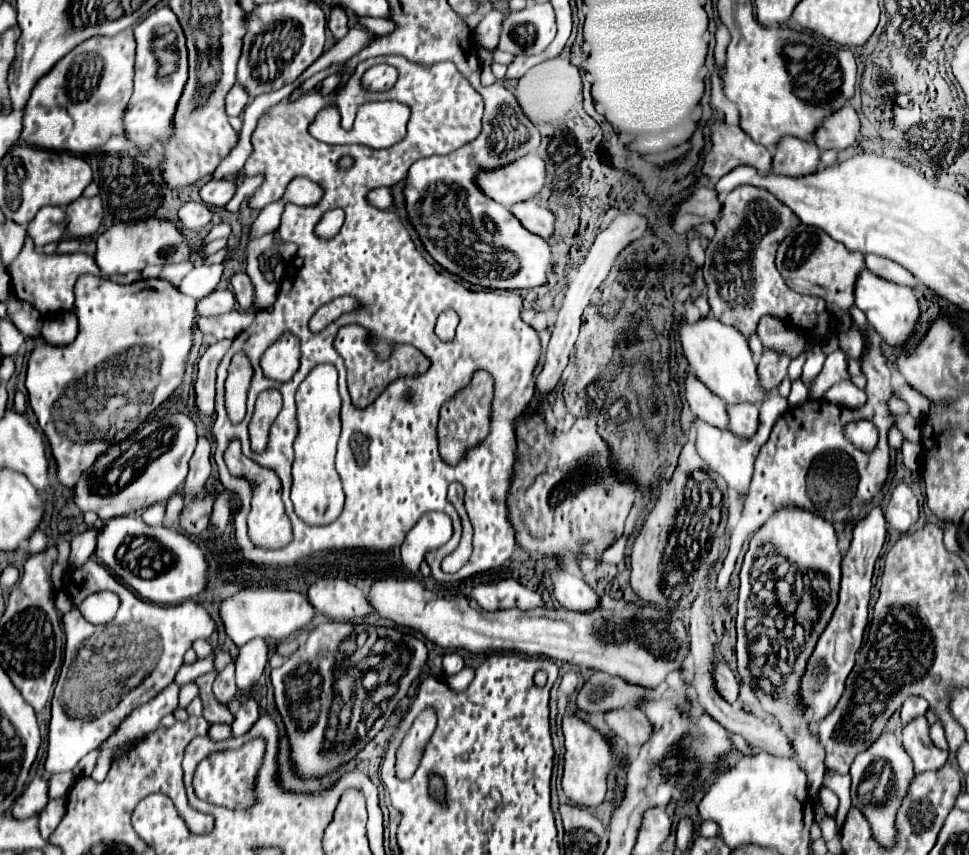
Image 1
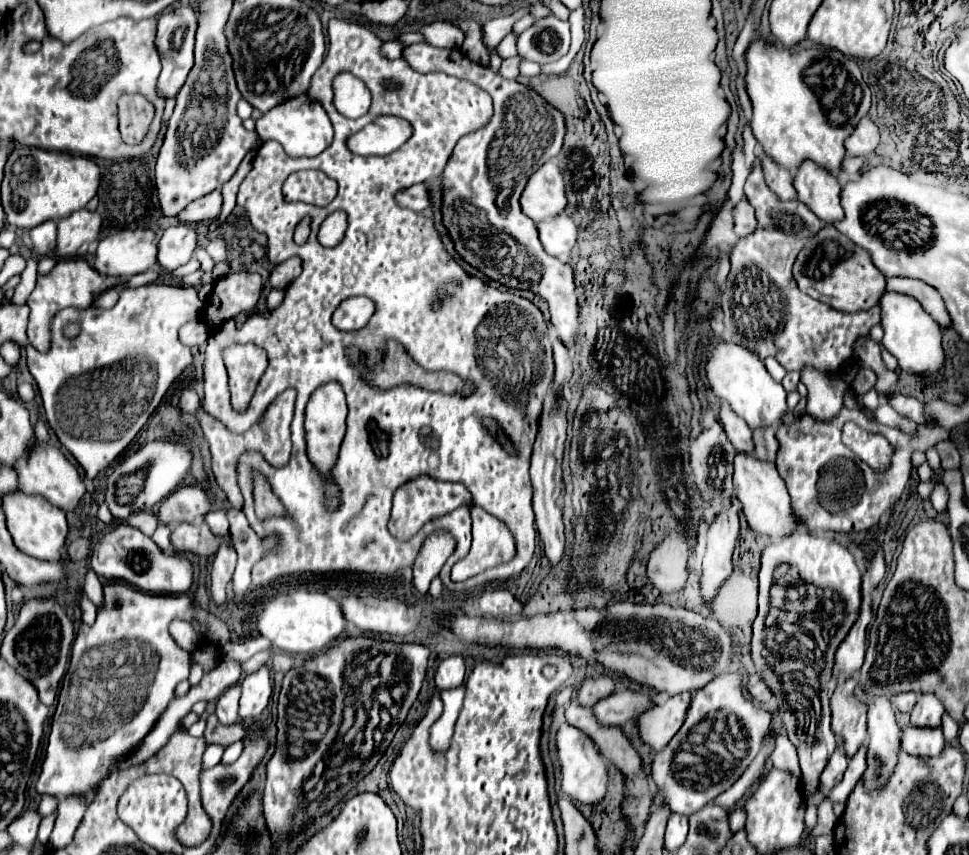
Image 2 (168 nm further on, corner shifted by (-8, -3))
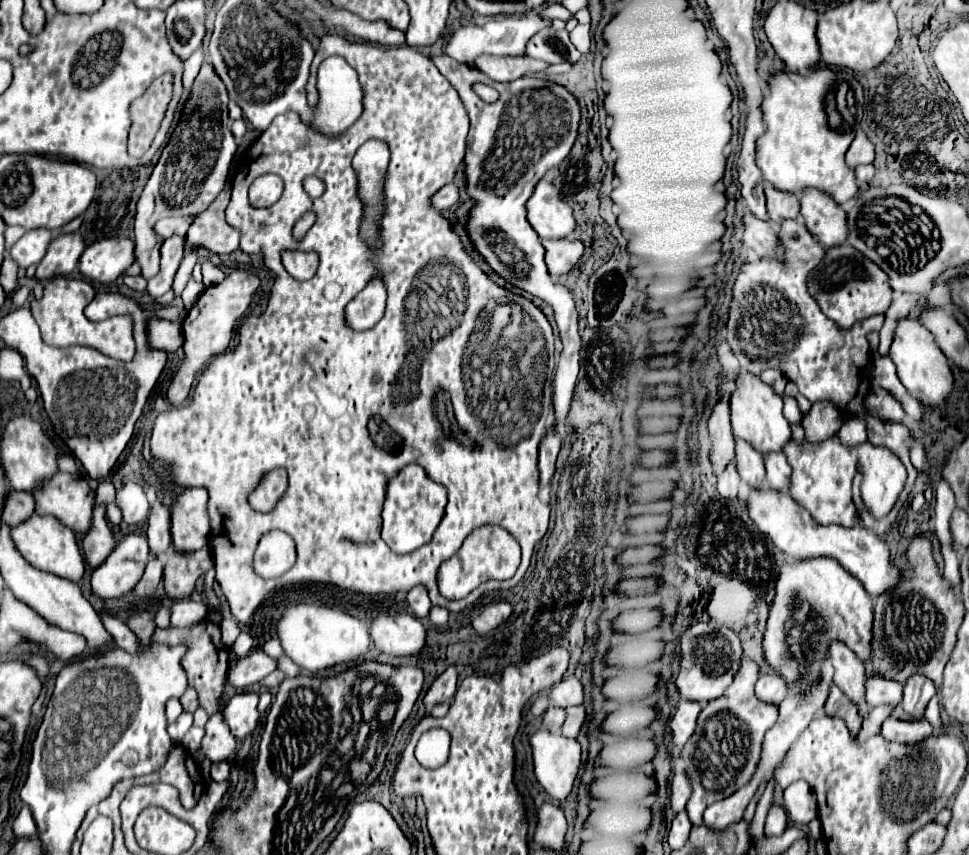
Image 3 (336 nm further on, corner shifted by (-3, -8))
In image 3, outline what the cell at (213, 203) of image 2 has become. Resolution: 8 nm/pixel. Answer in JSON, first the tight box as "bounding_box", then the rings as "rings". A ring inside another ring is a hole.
{"bounding_box":[154,218,192,238],"rings":[[[164,218],[164,220],[158,220],[154,224],[154,232],[162,238],[168,238],[172,234],[186,236],[186,230],[188,230],[190,224],[192,224],[190,218]]]}

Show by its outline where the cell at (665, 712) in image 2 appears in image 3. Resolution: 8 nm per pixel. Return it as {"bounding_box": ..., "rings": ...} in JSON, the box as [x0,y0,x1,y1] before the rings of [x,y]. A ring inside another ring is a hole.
{"bounding_box":[670,700,702,744],"rings":[[[680,700],[678,704],[678,710],[670,722],[670,728],[672,728],[672,734],[674,734],[674,742],[676,744],[686,744],[694,730],[696,730],[696,718],[700,714],[702,706],[698,702],[692,702],[692,700]]]}

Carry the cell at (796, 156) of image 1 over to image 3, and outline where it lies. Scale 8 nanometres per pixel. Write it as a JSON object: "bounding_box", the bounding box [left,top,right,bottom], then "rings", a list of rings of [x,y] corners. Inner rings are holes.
{"bounding_box":[802,188,848,248],"rings":[[[808,188],[802,194],[802,210],[804,224],[818,238],[822,248],[838,246],[838,242],[844,242],[848,238],[848,226],[846,226],[846,212],[828,196],[820,194],[820,190]]]}

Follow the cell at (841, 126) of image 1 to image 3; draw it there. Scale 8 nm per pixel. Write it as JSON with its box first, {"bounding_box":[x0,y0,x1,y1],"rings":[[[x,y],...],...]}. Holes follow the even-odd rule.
{"bounding_box":[846,130,874,168],"rings":[[[860,130],[852,142],[852,146],[846,152],[846,164],[848,168],[856,168],[860,164],[872,164],[874,162],[874,144],[866,138],[866,134]]]}

